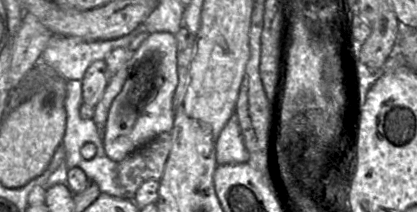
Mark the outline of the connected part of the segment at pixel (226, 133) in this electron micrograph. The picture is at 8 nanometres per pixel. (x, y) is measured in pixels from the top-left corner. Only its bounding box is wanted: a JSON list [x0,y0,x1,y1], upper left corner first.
[215,112,250,165]

